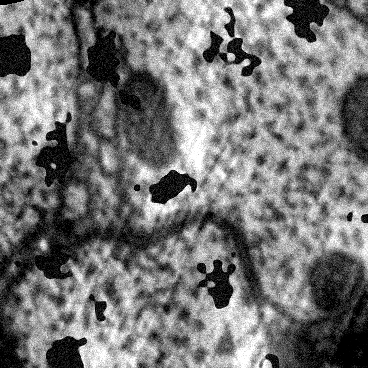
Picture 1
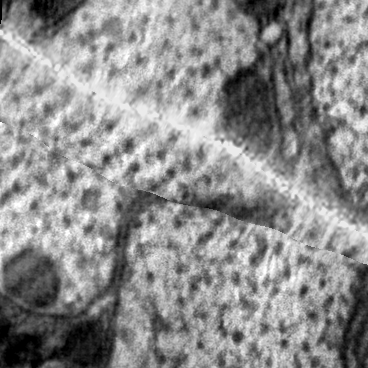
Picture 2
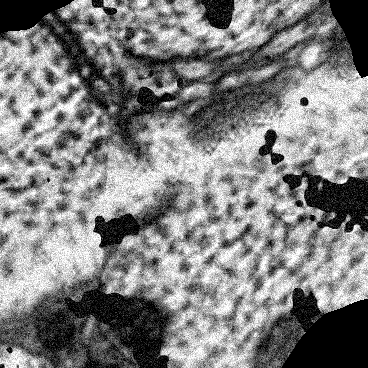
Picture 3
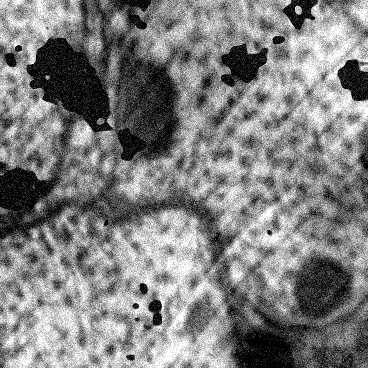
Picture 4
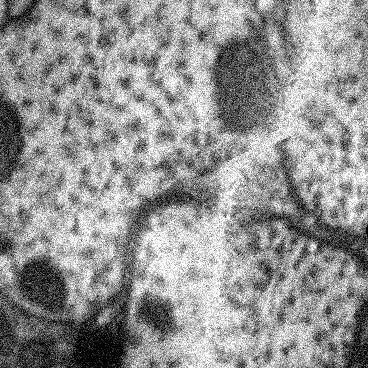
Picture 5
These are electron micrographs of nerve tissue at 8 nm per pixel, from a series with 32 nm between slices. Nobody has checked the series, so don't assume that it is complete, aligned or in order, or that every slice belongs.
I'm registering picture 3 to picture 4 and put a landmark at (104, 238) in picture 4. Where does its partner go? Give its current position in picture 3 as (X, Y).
(95, 154)

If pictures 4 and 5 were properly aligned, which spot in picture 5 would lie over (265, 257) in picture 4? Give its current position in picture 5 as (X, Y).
(88, 259)

